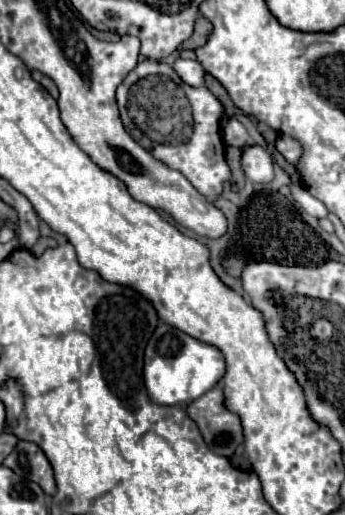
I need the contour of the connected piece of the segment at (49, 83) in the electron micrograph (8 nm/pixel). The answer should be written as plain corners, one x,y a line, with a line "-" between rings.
32,71
32,77
34,77
34,81
38,81
42,87
46,87
46,91
48,91
54,99
58,99
58,89
56,89
56,85
54,85
54,81
52,81
50,77
46,77
46,75
40,73
40,71

